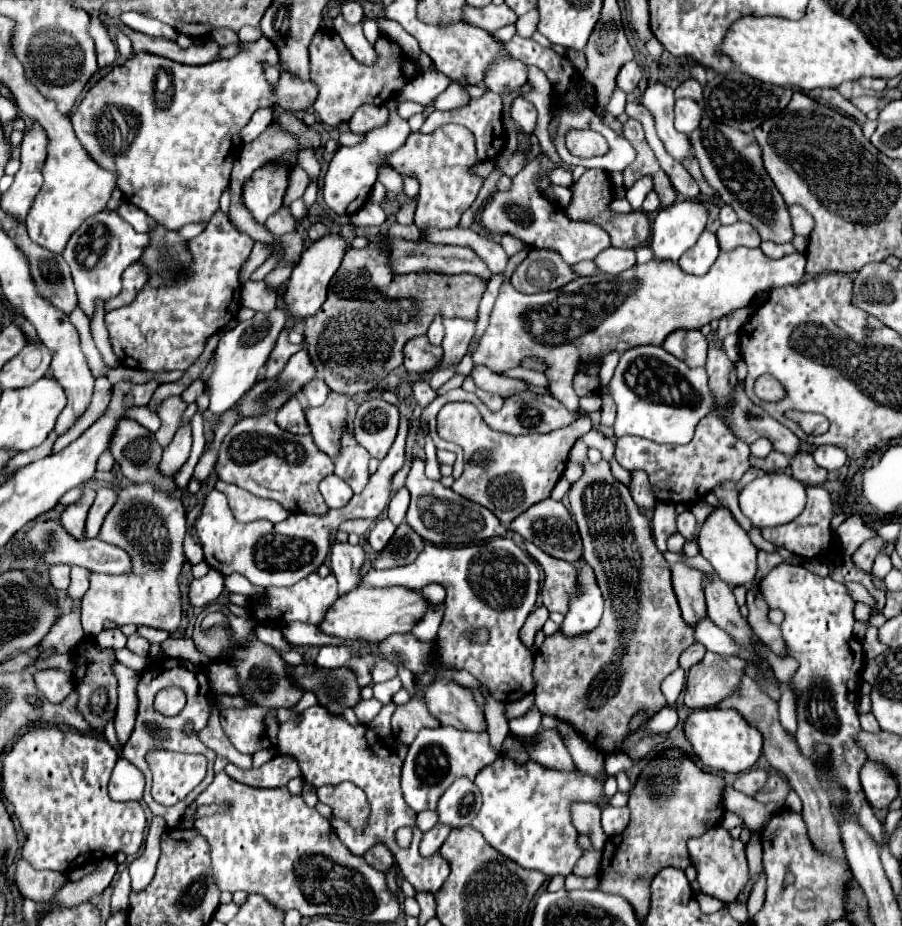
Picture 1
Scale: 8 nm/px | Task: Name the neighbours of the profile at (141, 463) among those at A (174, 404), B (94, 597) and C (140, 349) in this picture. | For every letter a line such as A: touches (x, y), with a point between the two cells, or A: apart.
A: touches (156, 441)
B: touches (150, 482)
C: apart

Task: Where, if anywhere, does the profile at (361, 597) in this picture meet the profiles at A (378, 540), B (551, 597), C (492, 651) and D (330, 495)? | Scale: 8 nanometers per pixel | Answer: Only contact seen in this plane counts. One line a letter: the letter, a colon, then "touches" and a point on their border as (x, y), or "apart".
A: apart
B: apart
C: touches (389, 587)
D: apart

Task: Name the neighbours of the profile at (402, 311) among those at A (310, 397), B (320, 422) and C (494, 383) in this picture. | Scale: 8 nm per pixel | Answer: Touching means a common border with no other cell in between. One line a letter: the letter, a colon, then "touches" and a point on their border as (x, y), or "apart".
A: touches (324, 382)
B: touches (340, 393)
C: apart

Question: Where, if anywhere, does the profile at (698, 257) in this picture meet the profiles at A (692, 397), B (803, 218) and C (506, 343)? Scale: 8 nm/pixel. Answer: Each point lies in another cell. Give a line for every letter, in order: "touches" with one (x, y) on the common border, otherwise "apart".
A: apart
B: apart
C: touches (698, 275)

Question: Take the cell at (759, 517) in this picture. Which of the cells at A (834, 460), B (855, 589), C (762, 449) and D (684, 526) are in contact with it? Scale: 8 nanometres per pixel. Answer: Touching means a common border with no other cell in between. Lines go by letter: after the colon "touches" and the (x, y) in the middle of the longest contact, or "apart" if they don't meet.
A: apart
B: apart
C: apart
D: apart

